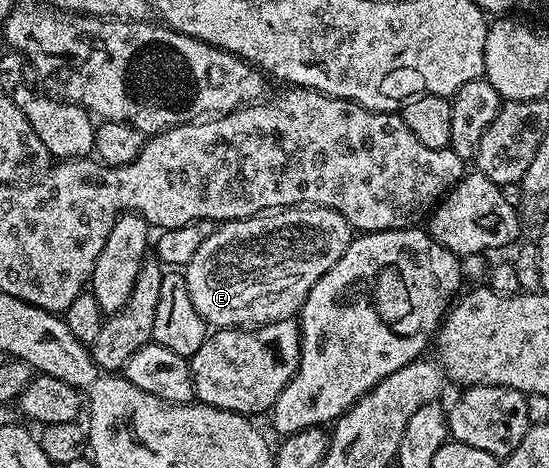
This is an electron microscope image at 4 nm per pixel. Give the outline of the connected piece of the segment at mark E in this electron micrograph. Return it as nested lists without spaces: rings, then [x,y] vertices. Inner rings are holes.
[[[289,205],[287,209],[255,213],[253,217],[217,224],[210,239],[198,247],[194,259],[190,259],[183,270],[194,311],[198,311],[205,326],[213,330],[247,329],[295,318],[304,306],[310,287],[342,259],[353,236],[354,230],[348,220],[338,215],[338,211],[321,205]]]

